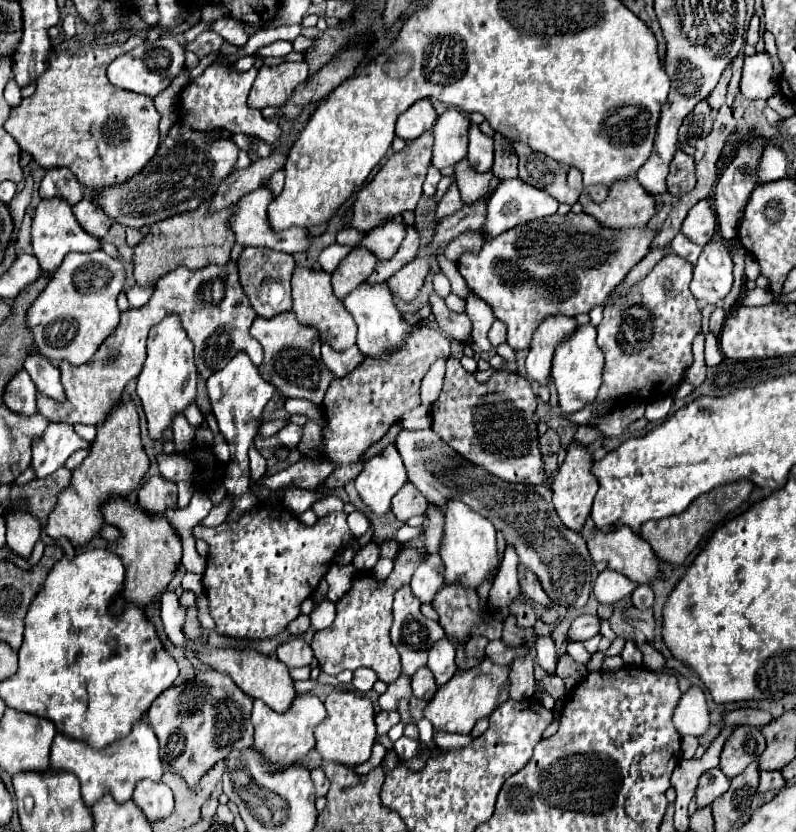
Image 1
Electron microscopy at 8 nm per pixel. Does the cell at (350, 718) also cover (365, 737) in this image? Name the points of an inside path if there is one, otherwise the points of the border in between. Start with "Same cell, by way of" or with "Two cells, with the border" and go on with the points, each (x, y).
Same cell, by way of (351, 725)

